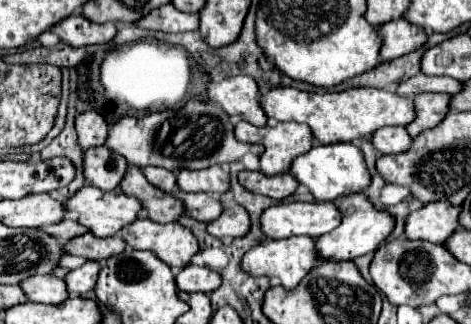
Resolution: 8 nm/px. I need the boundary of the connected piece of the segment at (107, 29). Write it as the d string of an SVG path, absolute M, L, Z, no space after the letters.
M69 16L53 28L57 36L63 38L69 46L91 46L91 44L107 44L115 38L115 24L93 24L85 16Z

